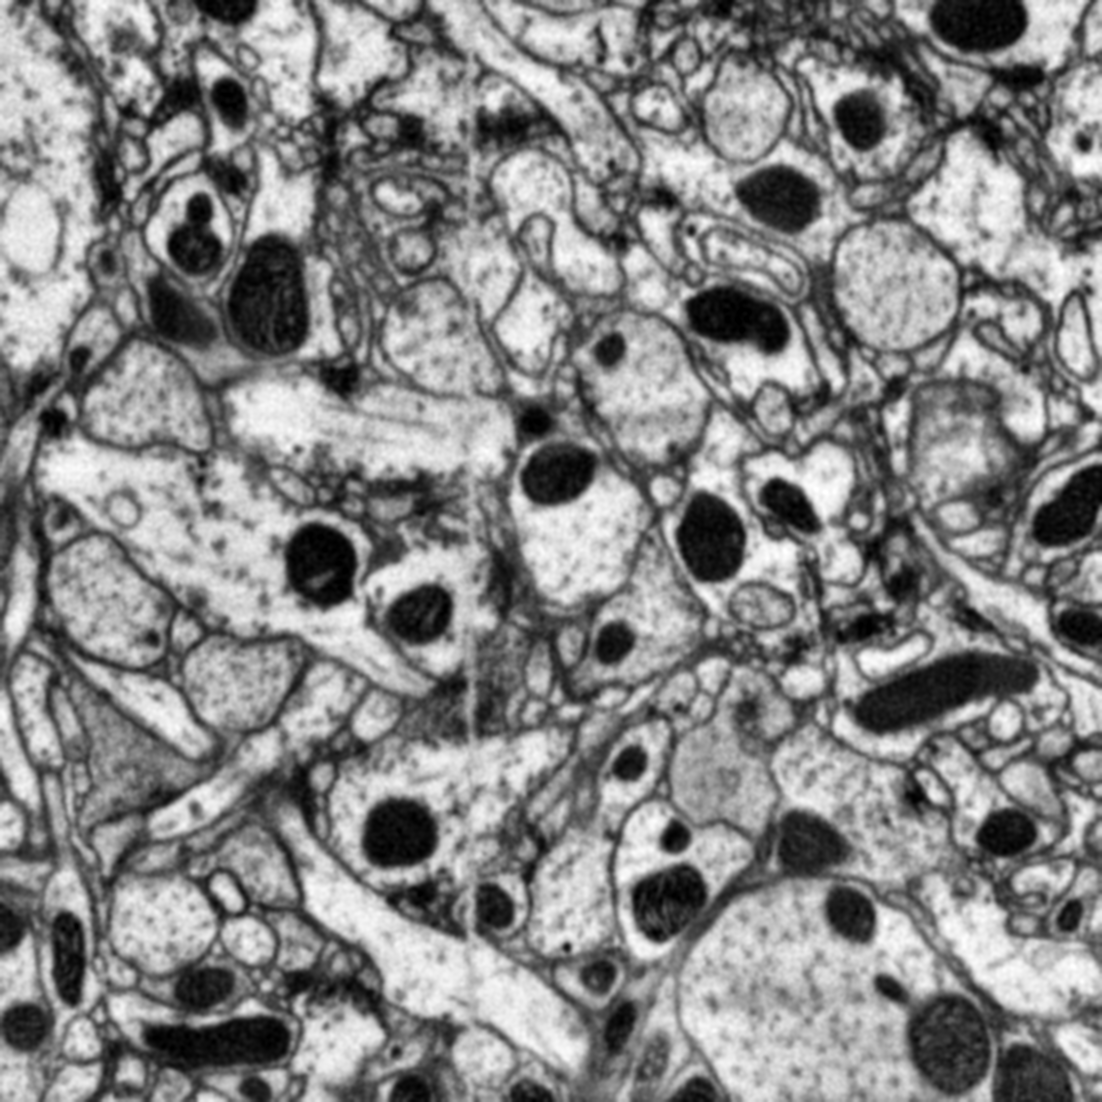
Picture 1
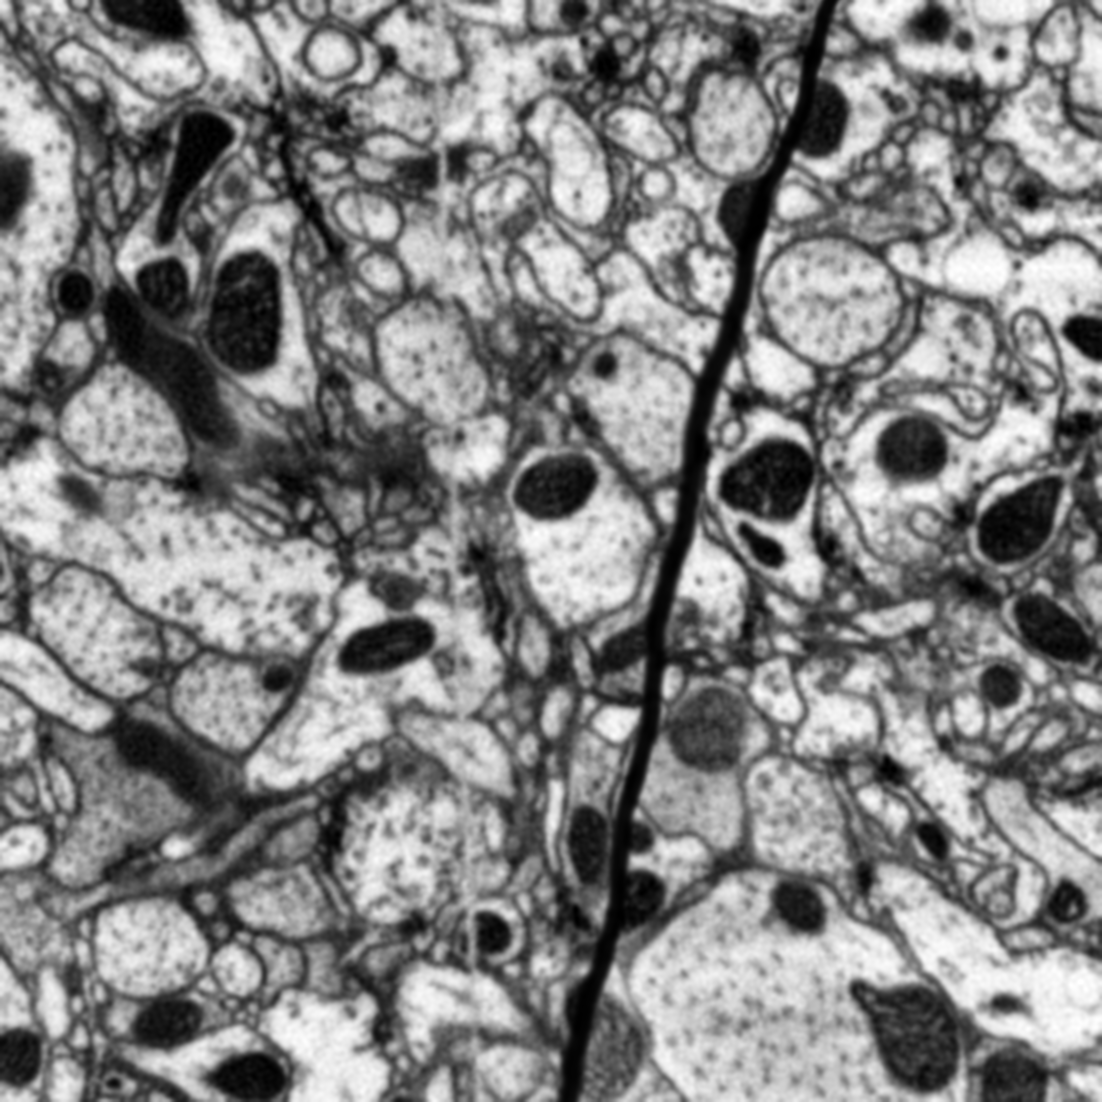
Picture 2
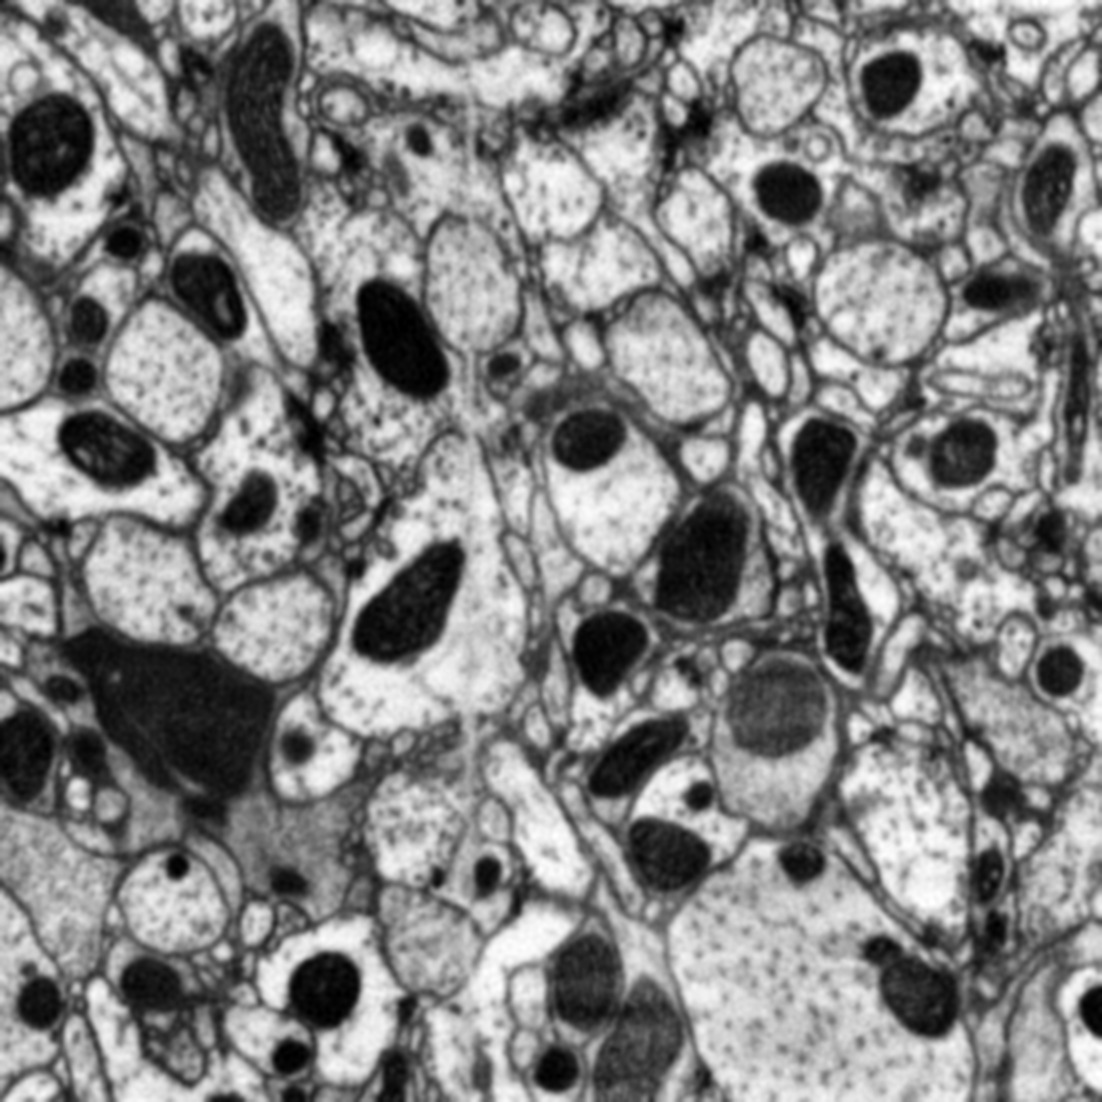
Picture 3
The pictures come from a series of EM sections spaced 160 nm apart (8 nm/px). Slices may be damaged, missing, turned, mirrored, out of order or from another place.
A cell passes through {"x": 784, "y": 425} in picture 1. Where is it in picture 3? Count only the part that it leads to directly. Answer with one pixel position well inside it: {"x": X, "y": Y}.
{"x": 769, "y": 363}

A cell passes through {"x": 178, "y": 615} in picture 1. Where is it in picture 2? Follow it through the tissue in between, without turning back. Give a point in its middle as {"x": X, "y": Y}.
{"x": 178, "y": 647}

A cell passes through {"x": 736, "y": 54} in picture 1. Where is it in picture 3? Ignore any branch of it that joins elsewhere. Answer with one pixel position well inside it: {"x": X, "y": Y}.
{"x": 778, "y": 83}

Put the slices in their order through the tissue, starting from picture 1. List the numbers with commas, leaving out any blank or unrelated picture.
1, 2, 3

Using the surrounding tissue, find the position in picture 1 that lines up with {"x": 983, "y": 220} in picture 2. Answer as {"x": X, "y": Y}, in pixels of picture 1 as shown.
{"x": 1031, "y": 211}

